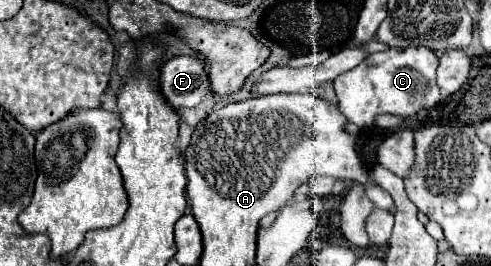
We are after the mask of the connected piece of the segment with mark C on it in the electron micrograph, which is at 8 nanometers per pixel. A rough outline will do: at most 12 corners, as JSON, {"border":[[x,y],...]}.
{"border":[[428,47],[372,53],[334,79],[358,127],[440,103]]}

